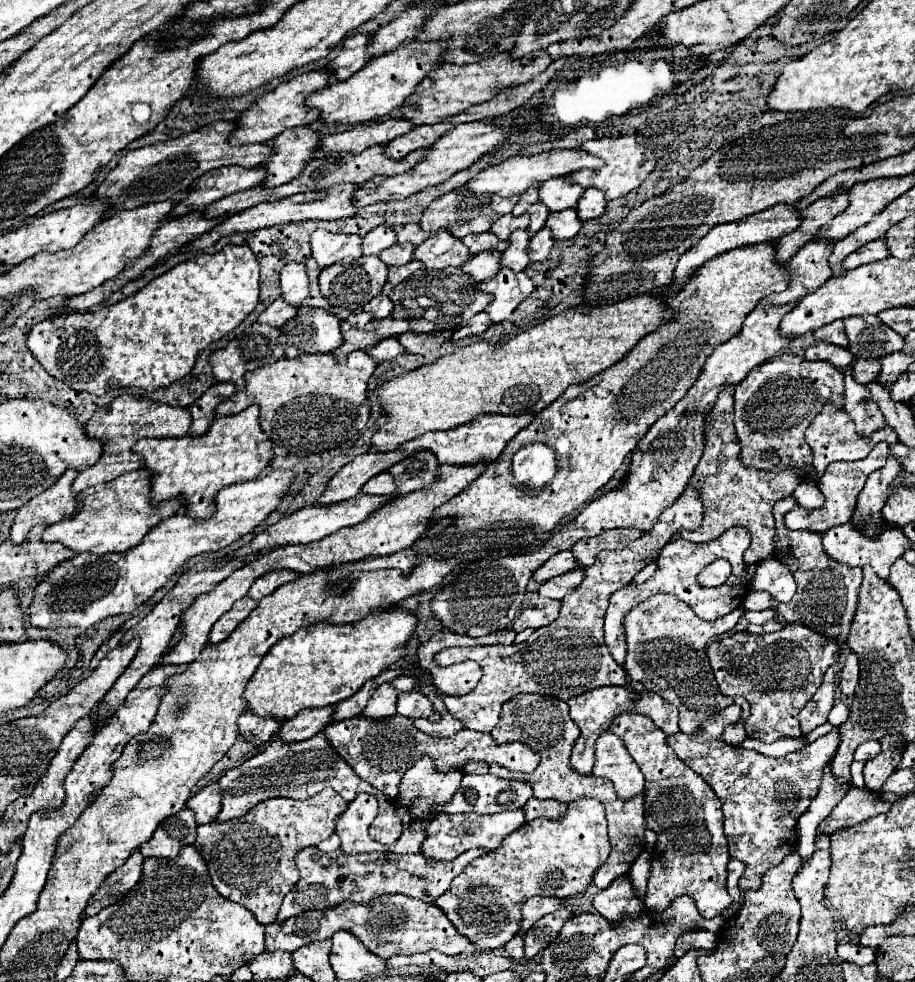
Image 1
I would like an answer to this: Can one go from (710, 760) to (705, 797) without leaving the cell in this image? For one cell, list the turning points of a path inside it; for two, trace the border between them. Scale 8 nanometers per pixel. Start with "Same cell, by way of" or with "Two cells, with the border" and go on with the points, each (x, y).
Two cells, with the border (667, 737), (667, 744), (676, 752), (676, 755), (692, 771), (700, 775), (712, 787), (718, 799), (720, 799), (723, 811), (723, 830), (728, 847)

